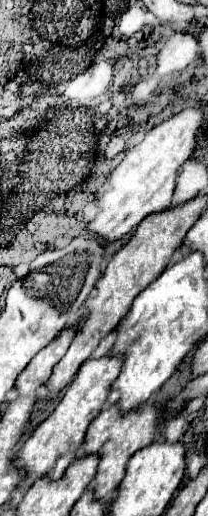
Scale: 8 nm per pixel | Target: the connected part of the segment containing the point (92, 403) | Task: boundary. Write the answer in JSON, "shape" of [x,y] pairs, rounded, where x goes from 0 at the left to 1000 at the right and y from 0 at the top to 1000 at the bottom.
{"shape":[[[534,684],[476,696],[418,696],[380,711],[370,727],[322,746],[313,766],[293,769],[274,789],[207,820],[188,820],[188,828],[159,835],[159,843],[111,859],[111,866],[82,878],[82,901],[111,901],[149,928],[188,928],[207,921],[236,921],[245,928],[284,928],[293,917],[322,909],[322,901],[389,878],[389,870],[409,866],[418,824],[438,824],[438,816],[514,785],[514,769],[534,762],[553,734],[572,731],[582,711],[591,711],[591,692]]]}

